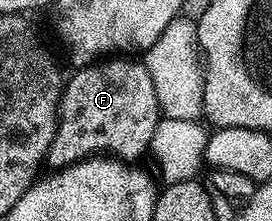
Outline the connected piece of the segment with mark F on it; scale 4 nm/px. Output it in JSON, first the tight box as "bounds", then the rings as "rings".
{"bounds":[46,56,161,168],"rings":[[[116,56],[111,60],[100,60],[95,64],[86,66],[75,71],[76,75],[72,79],[65,81],[62,86],[62,93],[60,95],[60,108],[56,120],[56,135],[48,149],[48,156],[46,159],[47,165],[52,168],[63,168],[65,166],[73,166],[76,162],[82,162],[85,159],[91,159],[93,156],[111,156],[113,159],[119,160],[124,164],[132,164],[136,161],[135,158],[140,158],[149,153],[152,141],[154,140],[154,128],[158,128],[161,120],[160,105],[158,104],[158,96],[154,92],[154,80],[150,80],[150,72],[145,68],[143,61],[136,60],[131,62],[131,57]]]}

